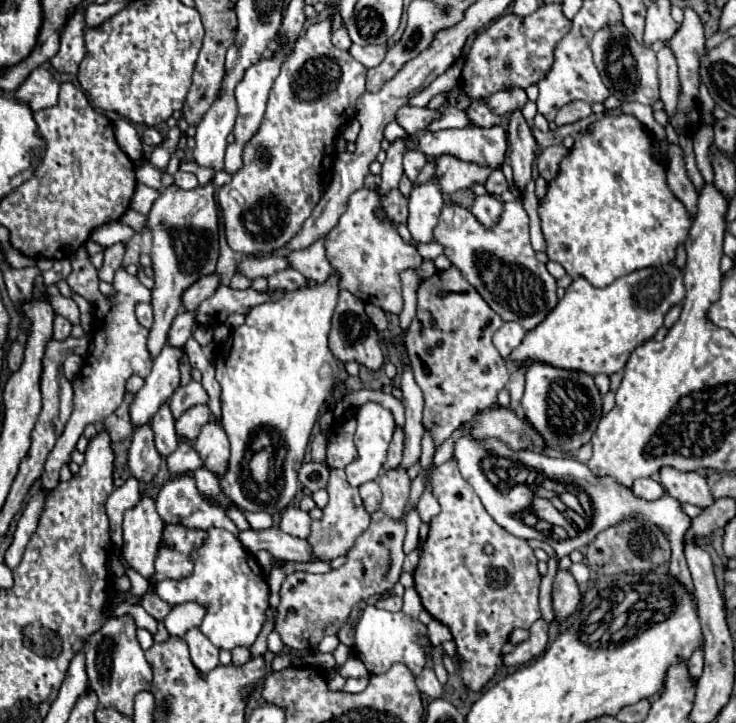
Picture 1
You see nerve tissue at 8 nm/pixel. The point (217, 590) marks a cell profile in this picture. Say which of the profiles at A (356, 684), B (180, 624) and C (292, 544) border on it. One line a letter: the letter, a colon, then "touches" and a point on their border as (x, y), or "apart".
A: apart
B: touches (195, 603)
C: touches (243, 546)

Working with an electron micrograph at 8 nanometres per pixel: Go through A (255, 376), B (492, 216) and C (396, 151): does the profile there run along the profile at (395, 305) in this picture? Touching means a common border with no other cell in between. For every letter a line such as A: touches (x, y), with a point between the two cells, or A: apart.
A: touches (339, 280)
B: apart
C: touches (384, 195)

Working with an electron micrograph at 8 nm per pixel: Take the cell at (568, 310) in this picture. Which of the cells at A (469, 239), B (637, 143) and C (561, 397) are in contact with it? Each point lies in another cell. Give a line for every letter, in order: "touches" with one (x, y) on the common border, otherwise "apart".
A: touches (544, 317)
B: touches (619, 277)
C: touches (563, 367)

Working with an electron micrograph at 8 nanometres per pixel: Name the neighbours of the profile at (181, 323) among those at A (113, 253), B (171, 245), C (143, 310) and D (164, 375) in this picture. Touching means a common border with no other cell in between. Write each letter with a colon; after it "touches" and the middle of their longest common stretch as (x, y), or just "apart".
A: apart
B: touches (169, 327)
C: apart
D: touches (173, 346)

